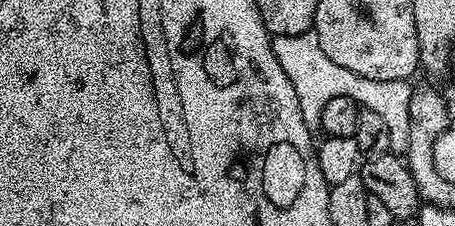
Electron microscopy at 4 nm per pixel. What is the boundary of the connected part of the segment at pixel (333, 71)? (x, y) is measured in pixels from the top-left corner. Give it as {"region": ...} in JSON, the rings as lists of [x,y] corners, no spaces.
{"region":[[[313,31],[290,36],[272,37],[273,53],[279,58],[279,66],[283,66],[283,74],[291,78],[291,86],[295,86],[295,98],[299,98],[299,110],[303,110],[303,122],[307,122],[310,130],[320,129],[323,106],[331,102],[331,98],[346,96],[361,108],[375,110],[383,122],[387,122],[387,130],[391,134],[390,149],[401,154],[409,147],[410,103],[415,99],[415,88],[409,80],[395,82],[375,82],[371,78],[363,78],[359,74],[351,74],[343,66],[331,62],[327,54],[323,54],[323,46],[319,46],[319,38]]]}

